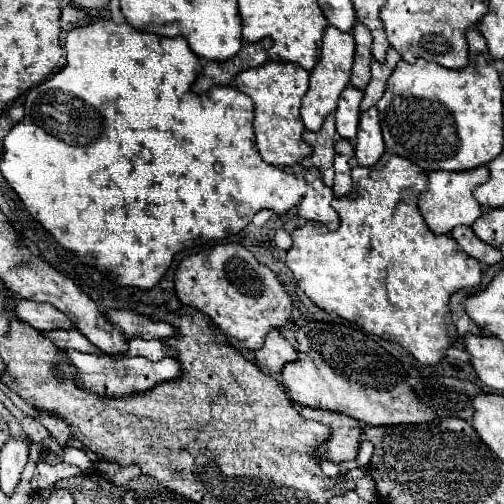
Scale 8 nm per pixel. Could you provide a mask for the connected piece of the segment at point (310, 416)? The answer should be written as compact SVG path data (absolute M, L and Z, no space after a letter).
M301 408L299 414L305 420L317 420L331 428L331 436L323 446L315 448L315 454L333 462L345 462L353 460L359 450L359 440L363 434L363 428L359 420L343 416L339 412L331 410L317 410L317 408Z

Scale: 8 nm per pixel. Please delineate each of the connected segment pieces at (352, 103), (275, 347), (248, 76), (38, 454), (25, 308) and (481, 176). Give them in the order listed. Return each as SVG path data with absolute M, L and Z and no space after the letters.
M347 86L341 94L337 112L335 112L335 120L337 120L337 134L341 138L347 138L351 142L355 142L357 136L357 128L359 128L359 104L363 100L363 92L355 86Z
M271 330L267 334L267 340L263 344L263 348L255 350L255 364L271 378L279 380L281 376L281 366L295 360L297 358L297 352L295 348L291 346L289 340L285 340L279 330Z
M267 62L263 66L241 72L237 78L237 88L247 94L255 104L255 142L261 158L273 166L291 166L311 154L311 146L303 142L301 134L305 130L299 108L301 96L309 88L309 72L291 62Z
M53 436L31 444L31 460L35 464L39 464L39 462L55 464L55 462L61 462L61 458L63 458L63 446Z
M15 298L11 302L11 306L15 308L17 316L31 324L33 328L41 330L41 332L49 332L49 330L69 330L75 328L73 320L69 320L63 312L55 310L55 306L51 304L39 304L39 302L31 302L31 300L19 300Z
M479 166L465 172L429 172L429 186L423 196L419 196L419 210L431 232L449 234L459 224L471 226L483 214L481 204L473 198L473 188L481 186L485 180L489 180L487 166Z

